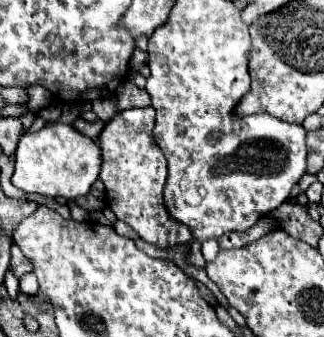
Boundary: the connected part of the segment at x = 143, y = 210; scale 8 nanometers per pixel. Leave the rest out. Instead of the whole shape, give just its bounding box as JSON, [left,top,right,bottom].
[98,106,206,269]

